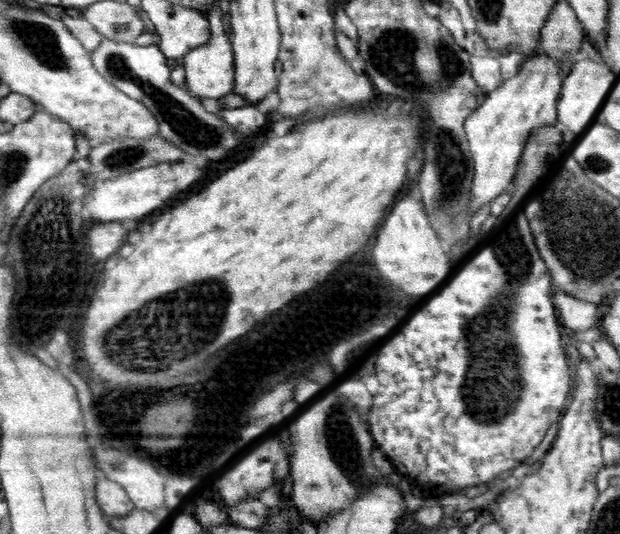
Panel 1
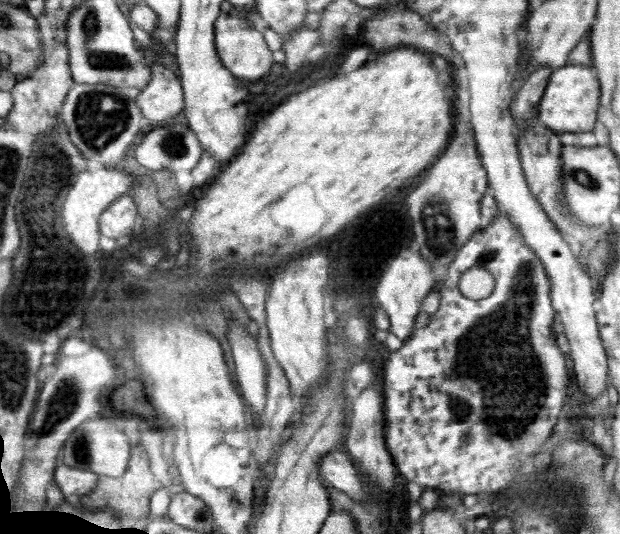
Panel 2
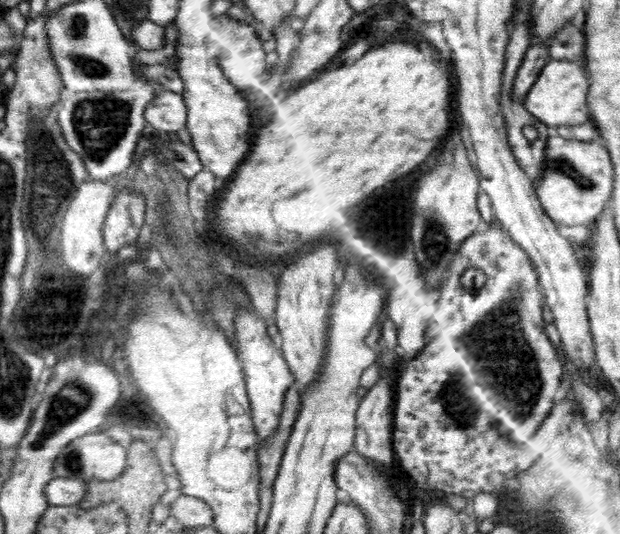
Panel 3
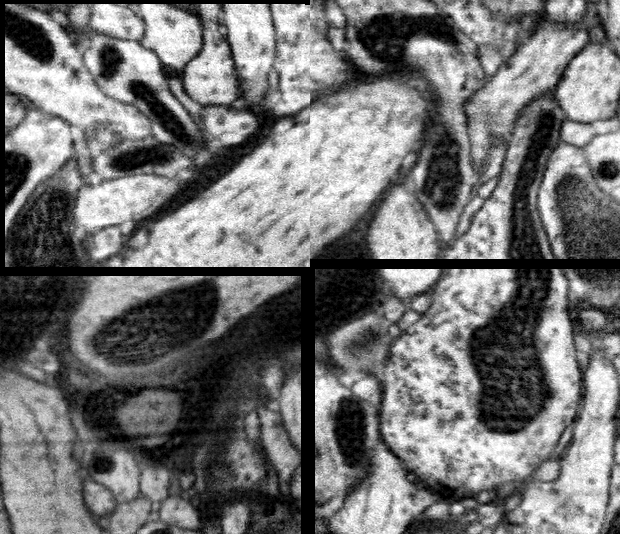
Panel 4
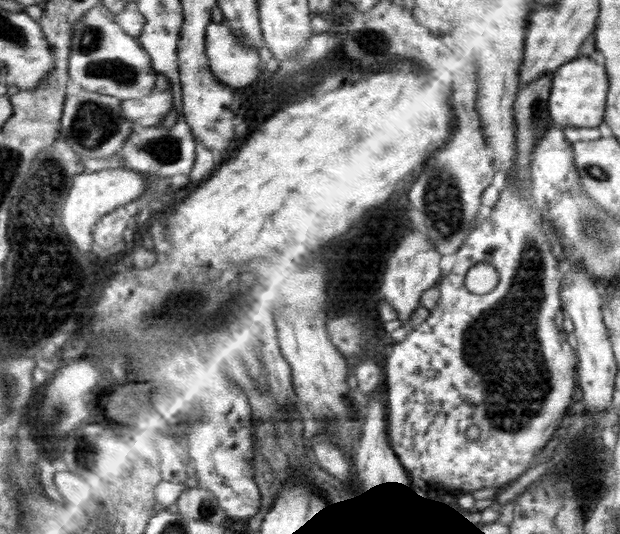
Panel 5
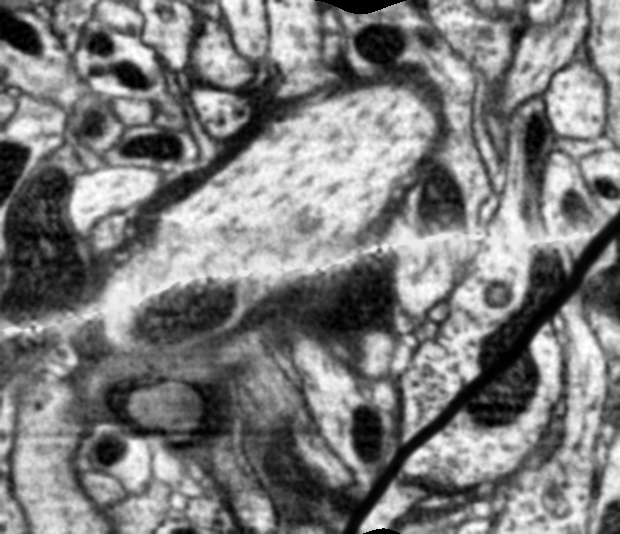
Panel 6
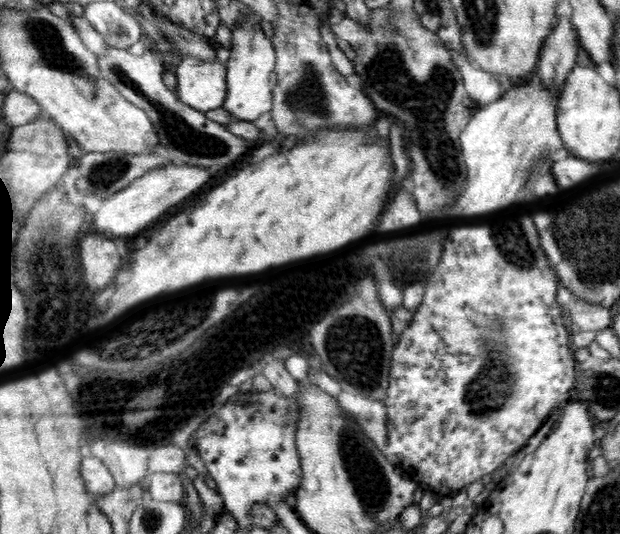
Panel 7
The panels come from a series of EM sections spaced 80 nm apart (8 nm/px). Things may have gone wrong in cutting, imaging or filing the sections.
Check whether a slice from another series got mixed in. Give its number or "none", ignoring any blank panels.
none

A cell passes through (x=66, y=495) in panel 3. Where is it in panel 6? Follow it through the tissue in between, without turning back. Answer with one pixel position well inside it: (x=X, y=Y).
(x=103, y=488)

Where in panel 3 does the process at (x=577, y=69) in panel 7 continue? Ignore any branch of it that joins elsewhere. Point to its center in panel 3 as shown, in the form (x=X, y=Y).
(x=561, y=98)

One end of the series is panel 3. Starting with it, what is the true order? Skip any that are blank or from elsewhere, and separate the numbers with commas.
3, 2, 5, 6, 4, 1, 7

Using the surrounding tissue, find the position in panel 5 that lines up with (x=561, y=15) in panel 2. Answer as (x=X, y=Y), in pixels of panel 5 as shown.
(x=566, y=10)

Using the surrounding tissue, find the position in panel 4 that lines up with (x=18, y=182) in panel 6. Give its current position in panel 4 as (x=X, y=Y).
(x=23, y=191)

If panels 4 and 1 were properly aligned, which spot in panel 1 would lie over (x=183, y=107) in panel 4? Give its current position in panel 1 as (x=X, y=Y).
(x=187, y=98)

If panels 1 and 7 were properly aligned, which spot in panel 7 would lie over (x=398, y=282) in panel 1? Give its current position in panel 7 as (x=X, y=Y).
(x=376, y=254)

